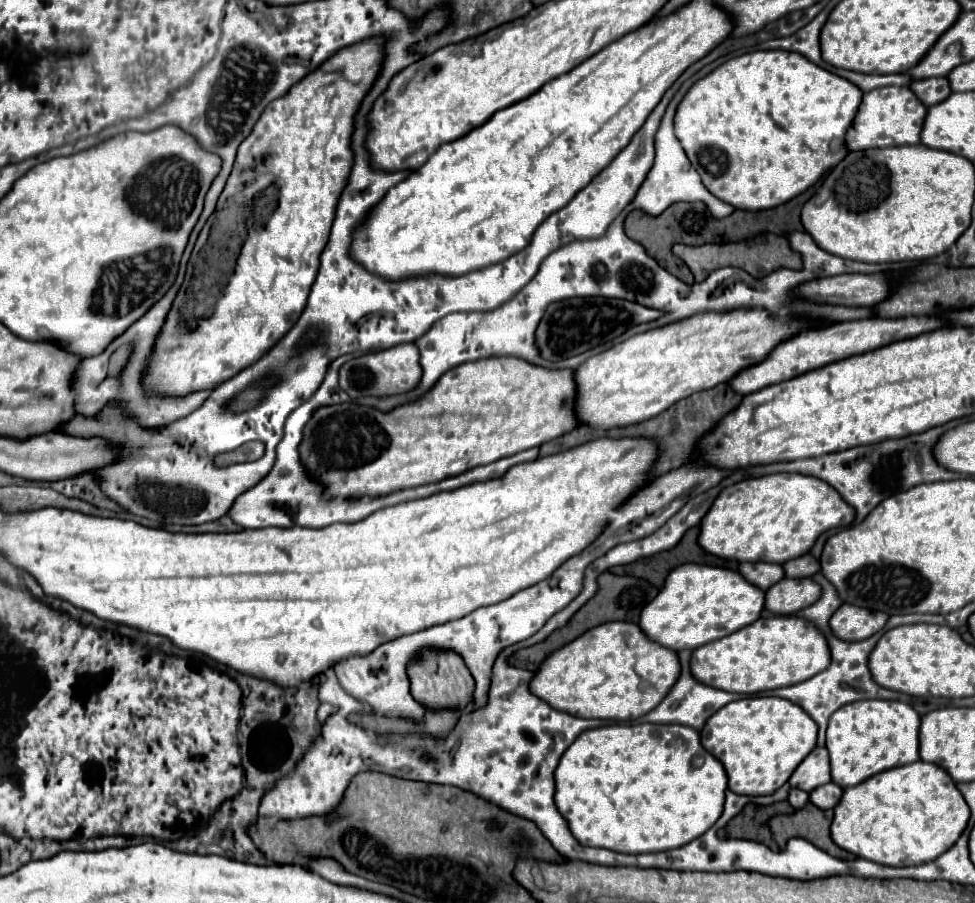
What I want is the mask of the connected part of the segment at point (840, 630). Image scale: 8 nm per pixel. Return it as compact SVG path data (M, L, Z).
M841 605L829 619L829 627L837 635L837 639L863 641L881 631L887 619L889 615L883 615L879 611L863 611L859 607Z

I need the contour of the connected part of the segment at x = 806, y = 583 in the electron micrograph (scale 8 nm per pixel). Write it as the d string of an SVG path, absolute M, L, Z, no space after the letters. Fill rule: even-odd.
M783 577L779 583L765 591L765 609L775 615L793 615L811 605L817 597L819 585L815 581Z

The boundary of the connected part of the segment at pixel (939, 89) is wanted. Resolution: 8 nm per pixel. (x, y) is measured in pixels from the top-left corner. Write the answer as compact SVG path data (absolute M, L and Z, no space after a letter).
M945 77L919 79L919 81L913 81L909 87L927 107L941 103L943 99L947 99L951 95L951 87L949 87L949 81Z

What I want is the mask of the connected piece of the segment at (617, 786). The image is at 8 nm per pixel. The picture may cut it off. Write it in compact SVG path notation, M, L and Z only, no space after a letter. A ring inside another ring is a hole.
M641 723L641 725L607 725L607 727L597 727L597 729L587 729L583 731L573 745L563 753L557 769L555 769L555 805L563 819L567 821L573 837L581 845L589 847L603 847L609 851L619 851L619 853L655 853L655 851L667 851L681 847L695 837L701 837L719 817L723 811L725 803L725 789L727 789L727 775L723 771L723 765L713 759L711 753L703 751L699 733L691 727L685 725L653 725L653 723Z

